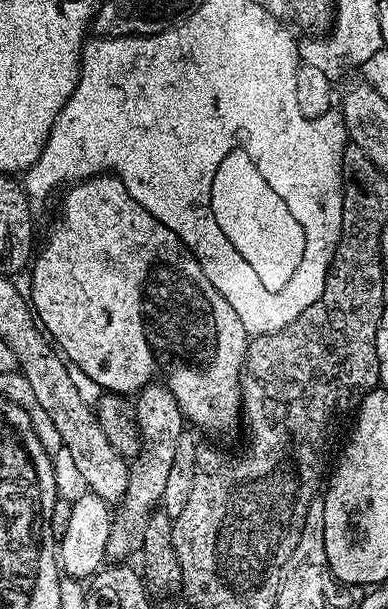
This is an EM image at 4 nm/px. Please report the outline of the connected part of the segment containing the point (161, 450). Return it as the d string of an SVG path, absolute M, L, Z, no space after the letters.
M149 383L139 390L135 398L136 422L140 428L140 451L131 458L124 500L119 502L108 540L108 557L124 559L127 553L141 548L146 531L146 519L159 506L166 479L170 476L170 463L174 463L176 444L185 432L186 418L180 412L174 395L163 383Z

